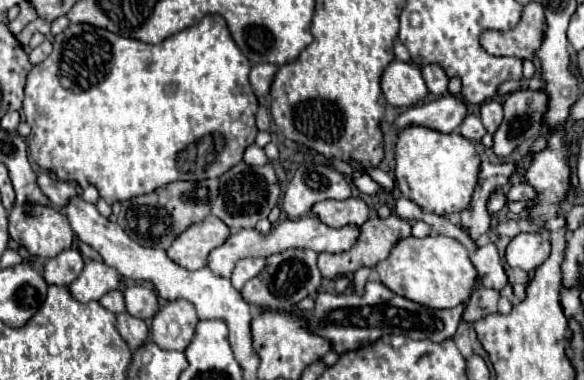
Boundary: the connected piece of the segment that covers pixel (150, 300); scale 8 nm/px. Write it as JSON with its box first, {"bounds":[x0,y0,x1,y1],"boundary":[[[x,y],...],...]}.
{"bounds":[125,285,159,319],"boundary":[[[133,285],[133,287],[127,287],[125,289],[125,305],[127,305],[127,313],[131,313],[133,317],[139,317],[139,319],[151,319],[159,305],[157,305],[157,295],[143,287],[143,285]]]}

